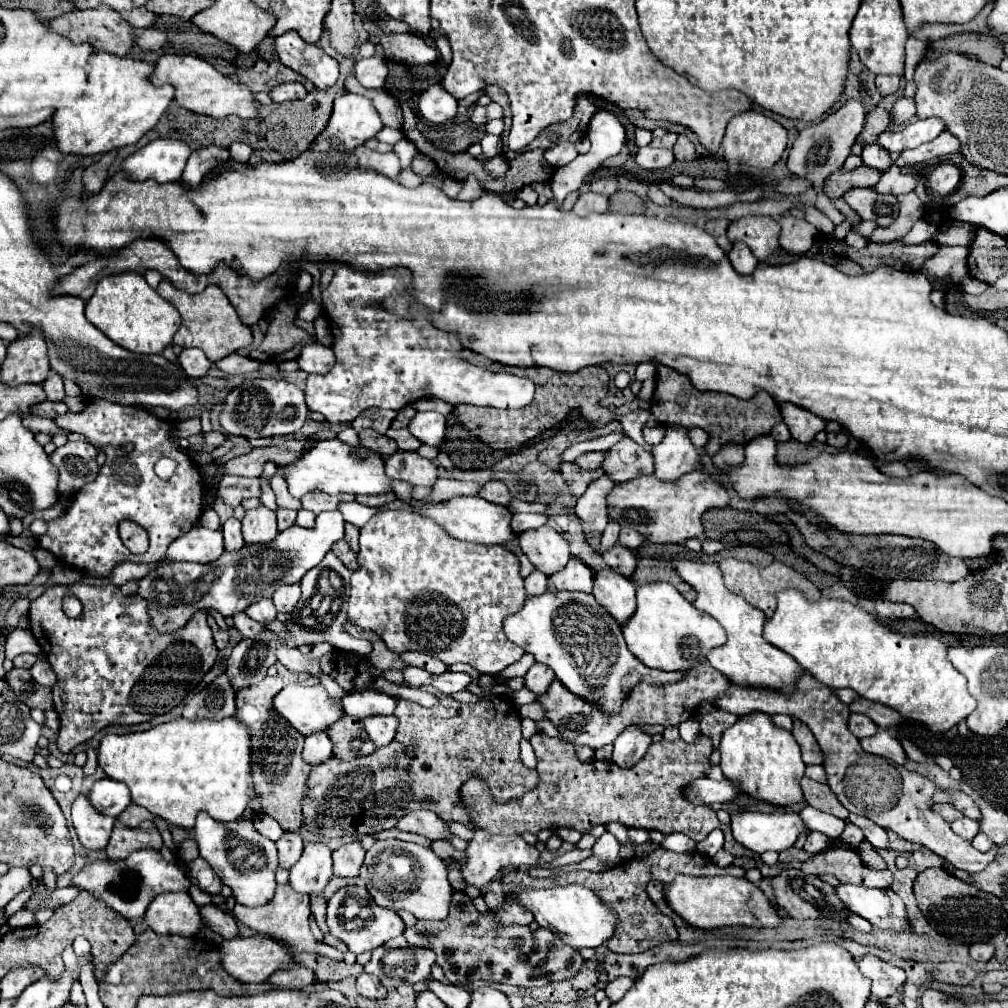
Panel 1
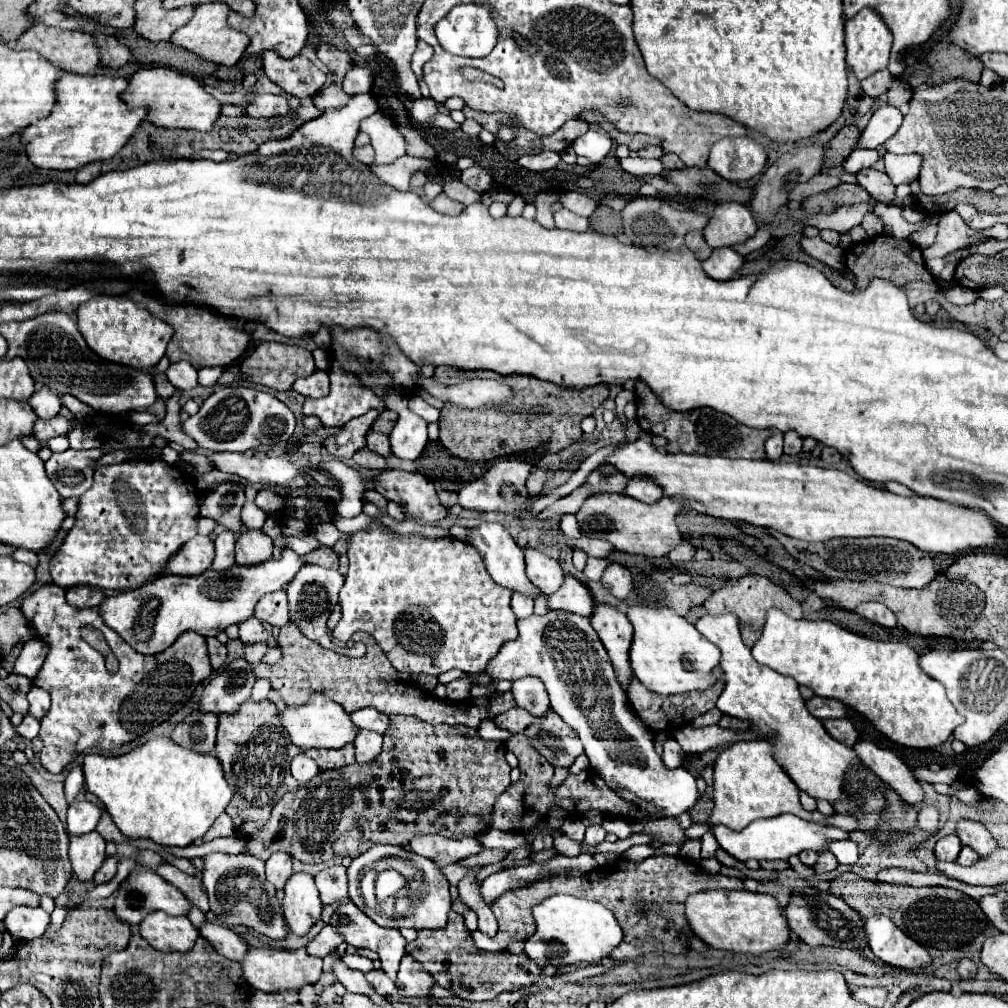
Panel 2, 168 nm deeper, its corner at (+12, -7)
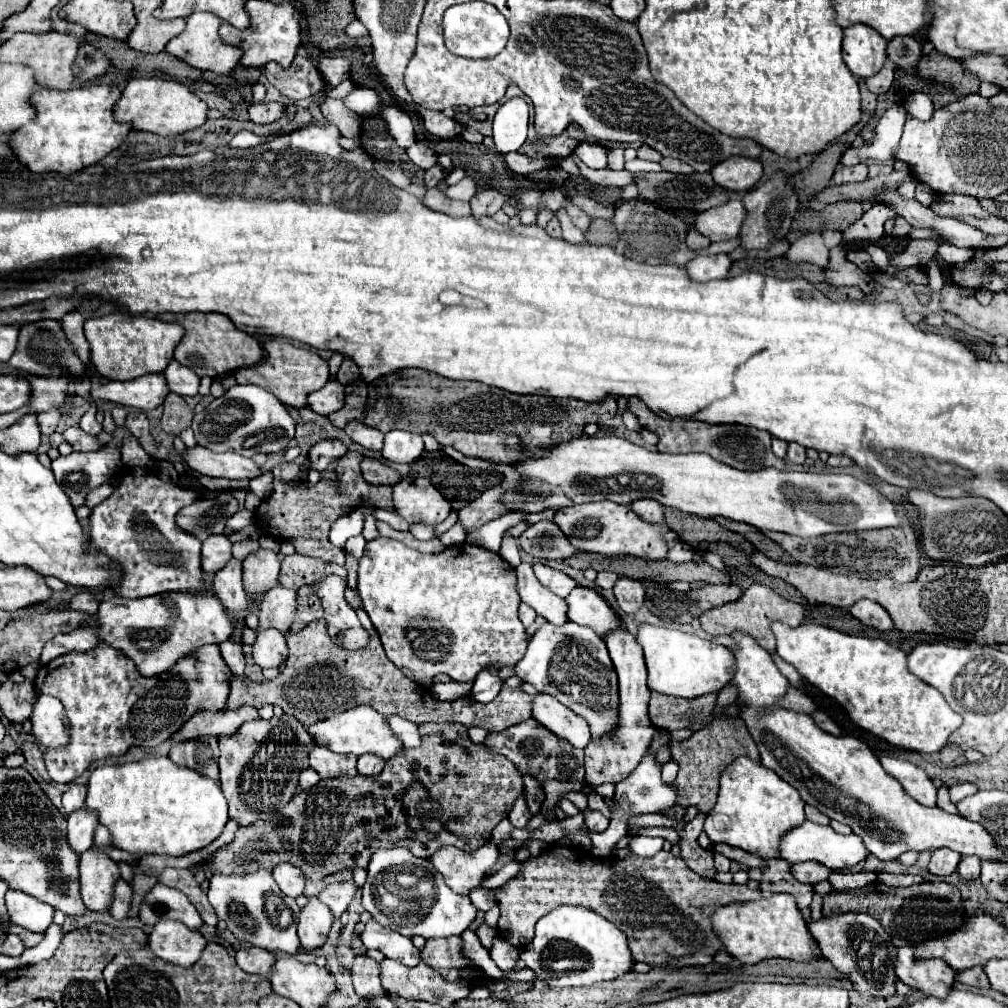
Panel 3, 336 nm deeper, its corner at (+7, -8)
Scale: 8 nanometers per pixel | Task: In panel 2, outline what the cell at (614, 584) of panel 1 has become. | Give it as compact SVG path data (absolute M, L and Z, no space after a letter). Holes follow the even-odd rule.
M596 604L590 620L604 642L616 672L620 674L622 688L626 688L634 678L632 670L628 668L628 644L632 642L632 624L628 616L610 604Z

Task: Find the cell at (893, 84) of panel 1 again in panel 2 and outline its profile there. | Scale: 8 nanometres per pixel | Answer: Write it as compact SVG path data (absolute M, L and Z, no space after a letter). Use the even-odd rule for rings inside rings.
M880 70L880 72L872 74L870 78L862 80L862 90L864 90L870 98L878 98L878 96L882 96L882 94L888 92L890 84L892 84L890 72L888 72L888 70Z

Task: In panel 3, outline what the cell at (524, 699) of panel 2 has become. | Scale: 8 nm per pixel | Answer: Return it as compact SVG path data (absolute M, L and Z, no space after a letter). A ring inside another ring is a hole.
M543 693L535 695L533 717L557 737L567 739L573 747L585 747L591 739L587 721L577 713L573 713L569 707L561 705L555 697Z

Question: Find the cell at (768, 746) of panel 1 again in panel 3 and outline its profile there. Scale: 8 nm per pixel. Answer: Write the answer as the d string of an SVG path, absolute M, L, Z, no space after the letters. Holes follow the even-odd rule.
M739 757L721 777L721 789L715 809L705 819L705 833L713 843L727 843L763 859L779 857L781 837L805 821L805 803L797 789L779 779L773 771L747 757Z

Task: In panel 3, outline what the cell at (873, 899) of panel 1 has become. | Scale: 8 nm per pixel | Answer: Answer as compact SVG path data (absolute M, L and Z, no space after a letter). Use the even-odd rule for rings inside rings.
M911 945L897 949L897 977L927 997L937 997L943 1001L955 983L955 971L941 959L919 961L913 953L915 949Z

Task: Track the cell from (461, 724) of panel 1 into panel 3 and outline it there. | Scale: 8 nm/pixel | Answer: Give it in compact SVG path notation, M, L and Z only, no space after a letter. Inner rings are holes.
M425 723L419 727L421 747L403 749L397 757L389 759L377 777L337 777L319 781L313 789L301 791L289 801L279 813L267 821L255 821L247 827L239 827L233 841L213 855L207 855L199 867L211 869L213 873L239 875L255 873L259 869L271 871L279 863L291 863L299 867L305 877L319 881L327 875L345 869L367 869L371 855L377 849L405 847L415 857L429 859L441 847L457 847L465 853L477 851L481 845L489 843L493 827L503 821L517 797L523 795L523 779L517 775L517 767L499 757L499 753L489 753L483 745L475 745L461 725L445 723Z

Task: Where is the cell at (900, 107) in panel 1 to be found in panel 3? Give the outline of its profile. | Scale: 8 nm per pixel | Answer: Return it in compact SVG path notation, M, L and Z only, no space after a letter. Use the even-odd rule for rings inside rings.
M893 105L879 119L879 123L875 127L873 141L871 143L865 143L859 149L849 147L841 155L841 165L849 167L849 165L857 165L857 163L865 163L867 159L877 159L881 163L895 161L895 155L893 153L899 147L899 139L901 139L901 133L903 133L905 117L907 117L905 107L903 105Z

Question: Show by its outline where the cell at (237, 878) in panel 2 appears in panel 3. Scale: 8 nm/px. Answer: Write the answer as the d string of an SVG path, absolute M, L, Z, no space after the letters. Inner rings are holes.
M257 871L247 875L215 873L207 895L217 917L227 923L227 929L239 941L251 947L261 947L267 951L283 951L289 955L299 951L297 921L299 921L301 907L295 903L295 899L285 897L281 893L269 871Z

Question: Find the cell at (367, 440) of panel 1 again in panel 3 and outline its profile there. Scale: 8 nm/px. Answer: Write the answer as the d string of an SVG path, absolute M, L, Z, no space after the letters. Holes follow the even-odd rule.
M365 457L361 461L361 471L363 471L363 479L369 481L371 485L395 485L397 481L401 481L401 475L393 467L377 459Z

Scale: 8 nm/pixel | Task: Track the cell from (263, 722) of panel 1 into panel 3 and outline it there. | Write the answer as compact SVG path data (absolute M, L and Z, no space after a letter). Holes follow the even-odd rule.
M289 715L273 717L271 721L255 719L243 723L233 737L221 737L219 769L221 789L229 801L229 817L239 825L251 825L253 821L269 819L287 805L299 791L299 773L309 767L309 747L309 731Z

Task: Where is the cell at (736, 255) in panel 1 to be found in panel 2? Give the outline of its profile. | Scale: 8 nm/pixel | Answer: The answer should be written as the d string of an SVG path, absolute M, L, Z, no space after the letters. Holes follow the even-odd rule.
M716 248L708 260L702 262L704 272L714 280L730 280L746 262L746 256L738 254L734 248Z

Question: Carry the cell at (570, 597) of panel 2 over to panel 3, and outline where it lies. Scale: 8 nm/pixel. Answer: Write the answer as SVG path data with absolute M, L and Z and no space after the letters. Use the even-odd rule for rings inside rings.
M575 587L567 597L567 605L569 621L591 627L601 639L605 639L611 631L619 627L617 613L595 589Z

